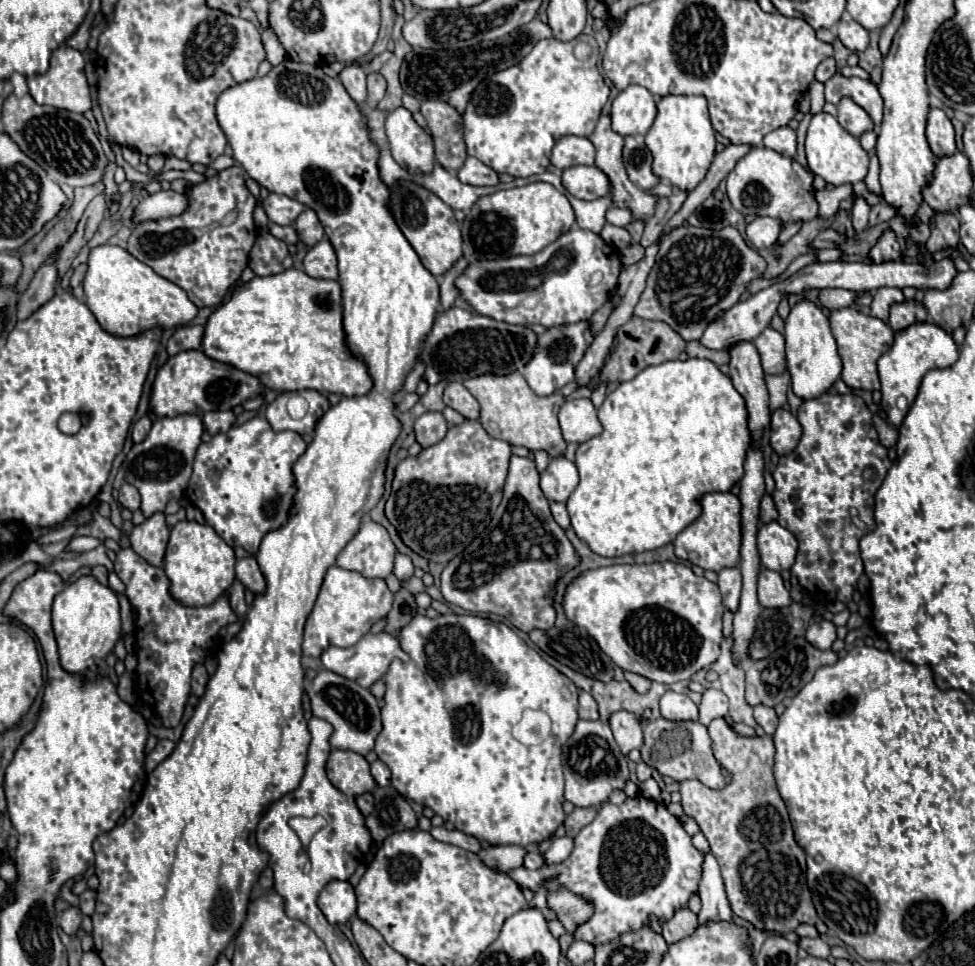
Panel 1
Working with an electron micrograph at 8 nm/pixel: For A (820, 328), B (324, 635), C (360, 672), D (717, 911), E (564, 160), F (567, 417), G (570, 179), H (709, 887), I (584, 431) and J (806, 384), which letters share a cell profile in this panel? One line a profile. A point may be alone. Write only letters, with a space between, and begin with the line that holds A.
A J
B
C
D H
E
F I
G

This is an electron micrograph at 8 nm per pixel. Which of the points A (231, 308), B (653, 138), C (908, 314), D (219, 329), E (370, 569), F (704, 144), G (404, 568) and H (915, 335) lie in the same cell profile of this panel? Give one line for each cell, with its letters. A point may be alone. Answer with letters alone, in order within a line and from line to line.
A D
B F
C
E
G
H

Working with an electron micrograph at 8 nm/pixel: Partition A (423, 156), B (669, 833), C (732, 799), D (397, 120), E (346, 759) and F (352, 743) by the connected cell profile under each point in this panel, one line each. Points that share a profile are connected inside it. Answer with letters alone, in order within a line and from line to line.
A D
B
C
E
F

